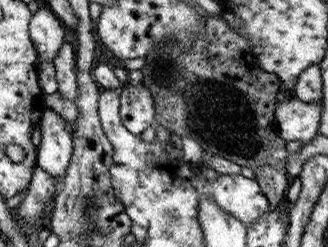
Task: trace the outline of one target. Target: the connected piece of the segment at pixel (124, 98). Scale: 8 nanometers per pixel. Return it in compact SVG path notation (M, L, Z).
M127 81L120 90L118 113L122 125L134 135L151 126L155 118L151 94L141 82Z

